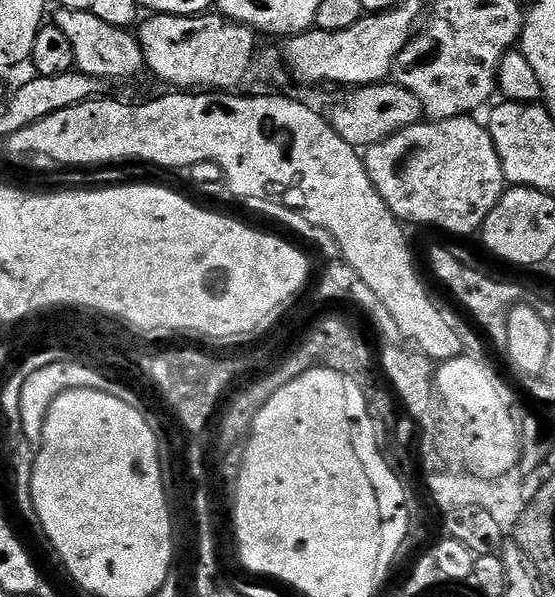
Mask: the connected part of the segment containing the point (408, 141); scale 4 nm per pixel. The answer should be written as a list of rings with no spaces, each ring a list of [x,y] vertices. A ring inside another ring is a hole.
[[[475,116],[451,117],[445,121],[425,120],[418,125],[411,125],[402,131],[398,131],[394,135],[390,135],[384,141],[380,141],[376,145],[369,145],[363,150],[362,156],[364,166],[370,175],[370,183],[374,183],[374,187],[378,191],[378,195],[382,195],[382,199],[390,207],[390,211],[401,222],[409,223],[413,221],[416,225],[433,225],[436,229],[445,229],[448,233],[457,233],[458,236],[464,237],[467,233],[483,230],[484,221],[490,215],[490,211],[494,211],[494,207],[502,199],[506,188],[504,180],[504,172],[502,171],[502,163],[498,159],[498,151],[494,147],[494,139],[488,134],[487,128],[483,124],[476,122]]]

